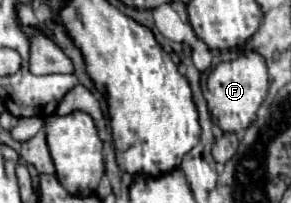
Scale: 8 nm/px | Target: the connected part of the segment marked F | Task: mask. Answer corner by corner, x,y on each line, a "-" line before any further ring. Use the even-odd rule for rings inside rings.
255,50
241,52
235,60
229,52
215,52
213,66
207,72
207,104
211,110
213,122
223,132
241,132
245,130
257,114
257,108
267,96
269,88
269,72
265,58

